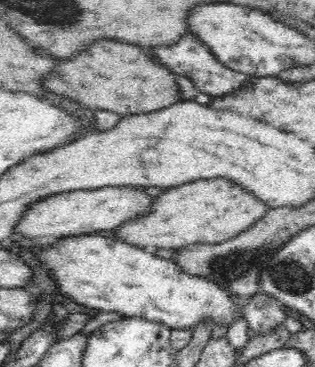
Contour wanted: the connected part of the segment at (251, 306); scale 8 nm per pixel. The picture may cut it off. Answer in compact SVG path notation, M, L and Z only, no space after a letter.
M261 291L242 301L241 313L258 336L275 331L286 318L278 301Z

